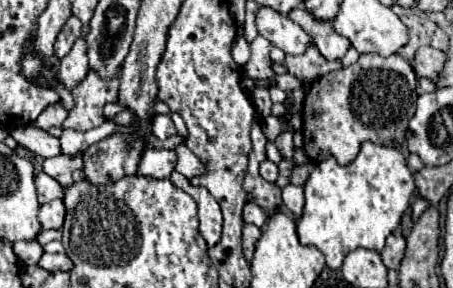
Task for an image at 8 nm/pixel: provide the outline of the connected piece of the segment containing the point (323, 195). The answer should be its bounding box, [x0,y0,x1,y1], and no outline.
[297,142,415,270]

